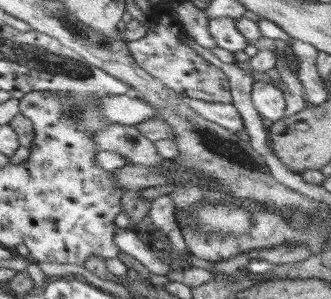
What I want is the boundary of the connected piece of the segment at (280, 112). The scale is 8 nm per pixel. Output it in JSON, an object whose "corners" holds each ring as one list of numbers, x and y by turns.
{"corners":[[254,81,251,95,256,110,268,125,284,119,285,98,282,91,268,82]]}

